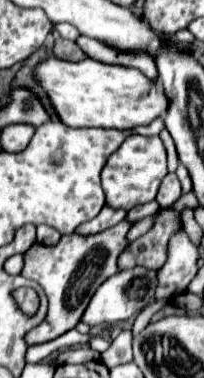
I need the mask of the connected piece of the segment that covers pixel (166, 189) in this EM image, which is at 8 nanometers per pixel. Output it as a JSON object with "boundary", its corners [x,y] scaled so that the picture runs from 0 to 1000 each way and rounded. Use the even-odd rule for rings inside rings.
{"boundary":[[[819,460],[799,471],[799,481],[789,481],[789,497],[779,497],[779,513],[770,513],[760,529],[779,534],[789,550],[819,550],[848,534],[868,534],[877,519],[887,519],[887,487],[877,487],[868,466],[858,460]]]}

